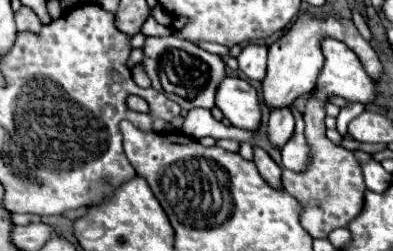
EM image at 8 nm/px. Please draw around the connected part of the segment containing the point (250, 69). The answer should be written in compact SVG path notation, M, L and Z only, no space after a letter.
M248 43L242 53L238 55L238 63L240 63L240 71L256 81L262 81L266 75L266 55L268 55L268 47L262 43Z

